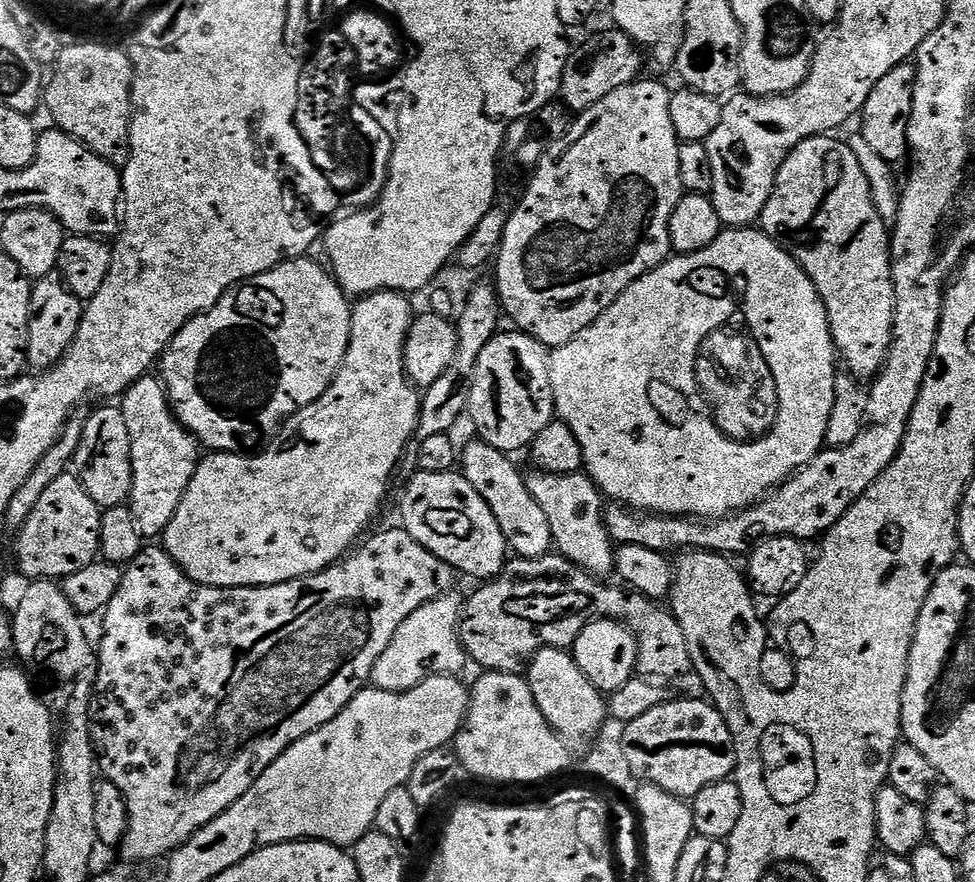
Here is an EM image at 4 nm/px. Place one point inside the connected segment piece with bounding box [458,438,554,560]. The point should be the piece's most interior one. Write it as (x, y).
(492, 472)

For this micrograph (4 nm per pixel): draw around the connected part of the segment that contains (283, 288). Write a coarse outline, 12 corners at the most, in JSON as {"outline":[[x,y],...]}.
{"outline":[[323,263],[231,288],[158,376],[212,452],[255,453],[340,373]]}

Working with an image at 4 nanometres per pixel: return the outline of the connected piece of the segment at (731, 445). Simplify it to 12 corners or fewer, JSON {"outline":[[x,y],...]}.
{"outline":[[759,227],[550,356],[609,501],[744,511],[825,447],[826,306]]}

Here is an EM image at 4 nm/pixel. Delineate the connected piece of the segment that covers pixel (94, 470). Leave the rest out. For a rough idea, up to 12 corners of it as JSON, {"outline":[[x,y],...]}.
{"outline":[[118,406],[89,415],[74,475],[100,509],[132,494],[132,439]]}

